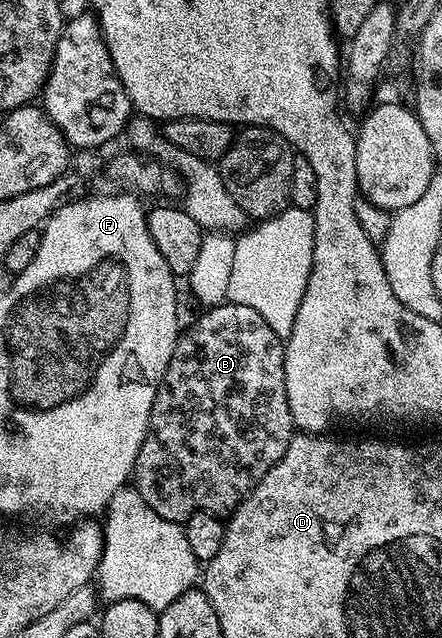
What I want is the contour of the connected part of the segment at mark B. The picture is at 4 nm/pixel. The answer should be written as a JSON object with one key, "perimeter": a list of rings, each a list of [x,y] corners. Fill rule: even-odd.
{"perimeter":[[[224,301],[218,307],[206,308],[202,313],[204,315],[188,331],[186,328],[175,342],[173,357],[165,369],[163,379],[159,382],[159,388],[155,394],[147,435],[135,458],[133,486],[141,493],[145,505],[149,505],[149,509],[153,509],[153,513],[165,517],[170,523],[182,524],[195,511],[208,511],[211,515],[220,517],[234,512],[235,508],[250,495],[251,490],[259,484],[261,477],[265,477],[265,473],[269,473],[269,469],[273,469],[273,465],[277,465],[277,461],[281,461],[293,434],[289,401],[285,393],[285,369],[283,368],[285,365],[283,356],[285,343],[281,336],[273,333],[273,329],[269,329],[269,325],[265,325],[265,317],[261,317],[261,313],[257,313],[257,309],[253,309],[249,305]]]}

